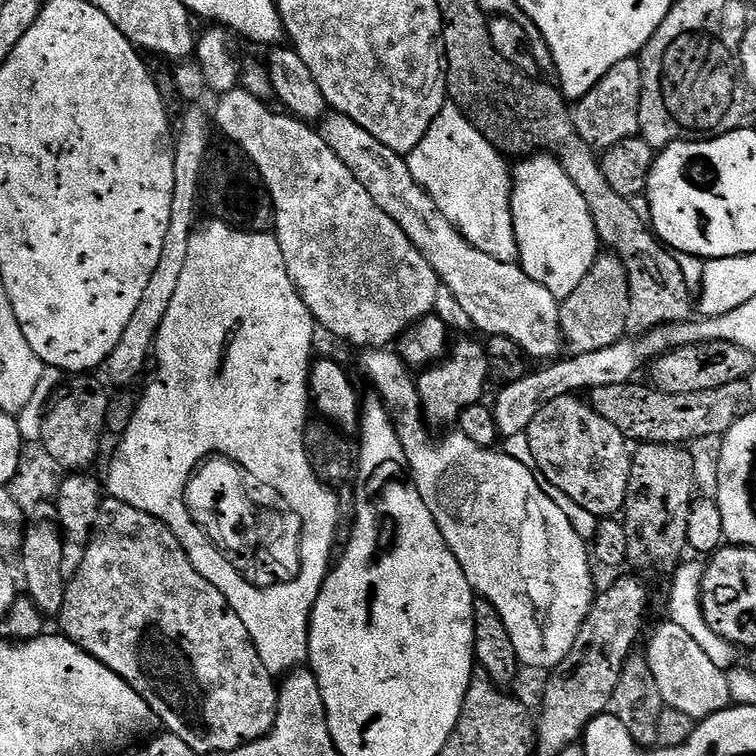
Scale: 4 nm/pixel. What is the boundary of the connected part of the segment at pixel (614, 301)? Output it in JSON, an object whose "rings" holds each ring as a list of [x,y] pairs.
{"rings":[[[597,256],[586,278],[578,282],[578,290],[574,290],[574,294],[570,294],[570,298],[563,300],[560,306],[560,334],[567,351],[577,356],[614,346],[625,339],[628,331],[626,318],[629,314],[630,282],[626,268],[617,256]]]}

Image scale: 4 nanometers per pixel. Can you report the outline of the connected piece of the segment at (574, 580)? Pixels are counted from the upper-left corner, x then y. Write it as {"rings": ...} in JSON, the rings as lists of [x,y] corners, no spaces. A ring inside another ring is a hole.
{"rings":[[[373,348],[361,356],[364,357],[360,364],[369,382],[376,387],[375,395],[387,406],[402,442],[411,483],[416,485],[418,494],[422,494],[422,502],[426,502],[430,514],[434,514],[434,522],[438,522],[438,530],[442,530],[446,546],[450,546],[454,558],[458,558],[462,574],[466,574],[466,582],[470,582],[479,599],[490,602],[490,606],[498,610],[502,622],[506,622],[506,634],[510,634],[510,642],[514,642],[514,650],[525,669],[556,669],[566,654],[570,654],[578,638],[578,630],[582,630],[582,622],[586,622],[598,595],[598,587],[592,581],[594,560],[589,545],[562,514],[555,498],[544,492],[533,469],[508,457],[503,450],[476,445],[459,430],[452,430],[444,441],[432,440],[420,407],[416,376],[400,357],[399,351]]]}

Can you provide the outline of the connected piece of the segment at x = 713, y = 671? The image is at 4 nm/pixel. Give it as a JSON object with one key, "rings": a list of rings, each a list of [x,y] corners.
{"rings":[[[660,624],[652,632],[648,640],[648,652],[646,659],[650,666],[650,674],[654,676],[654,682],[658,682],[658,690],[662,690],[662,698],[667,707],[674,710],[682,710],[682,714],[690,714],[690,718],[697,722],[705,720],[707,716],[713,716],[729,707],[733,703],[728,685],[728,672],[720,669],[712,661],[712,656],[683,628],[680,624]]]}

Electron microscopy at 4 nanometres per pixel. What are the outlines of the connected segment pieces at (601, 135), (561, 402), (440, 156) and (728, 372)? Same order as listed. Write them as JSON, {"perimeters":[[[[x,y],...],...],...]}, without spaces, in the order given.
{"perimeters":[[[[639,59],[618,62],[618,66],[607,72],[581,100],[575,101],[572,121],[576,132],[594,150],[603,150],[631,136],[639,136],[641,98],[642,69]]],[[[576,394],[554,398],[554,402],[542,406],[542,410],[534,414],[527,434],[536,463],[535,471],[591,514],[599,518],[612,518],[624,510],[626,490],[630,486],[633,449],[618,426],[606,422],[606,418],[602,418],[602,414],[598,414],[587,399],[580,399],[584,398]]],[[[445,103],[443,110],[438,114],[438,118],[434,118],[434,122],[430,122],[430,130],[426,130],[426,138],[422,138],[422,142],[418,142],[418,146],[414,146],[414,150],[407,153],[406,159],[410,174],[414,174],[414,182],[418,182],[418,186],[422,186],[428,191],[430,198],[438,206],[438,210],[442,210],[442,214],[446,214],[448,221],[460,231],[466,242],[472,244],[482,253],[490,255],[491,258],[500,259],[504,263],[510,263],[517,259],[518,242],[514,238],[514,222],[512,221],[512,173],[509,161],[486,138],[482,138],[480,131],[466,119],[462,114],[462,110],[458,110],[456,104]]],[[[705,340],[702,344],[691,344],[674,348],[653,359],[651,387],[666,394],[694,394],[698,390],[714,390],[717,386],[726,386],[730,382],[738,382],[738,378],[746,378],[754,370],[753,353],[742,350],[742,346],[722,342],[721,340]]]]}

